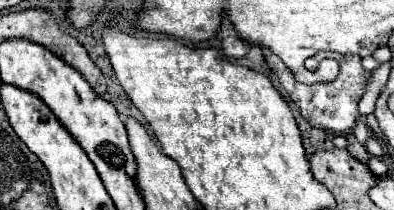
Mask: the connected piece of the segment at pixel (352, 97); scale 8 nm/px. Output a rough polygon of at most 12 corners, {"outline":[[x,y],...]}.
{"outline":[[268,48],[262,50],[282,88],[310,126],[348,134],[370,72],[354,54],[318,52],[316,70],[334,58],[334,82],[306,86]]}

